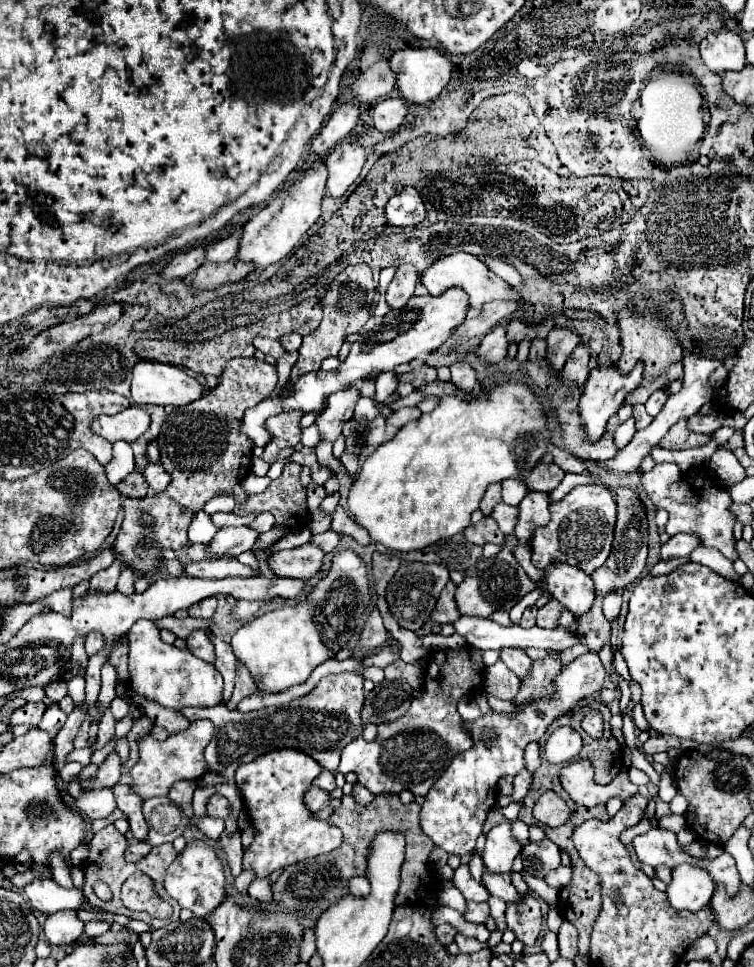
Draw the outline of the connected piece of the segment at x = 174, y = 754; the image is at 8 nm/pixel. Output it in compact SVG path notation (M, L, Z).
M193 721L185 733L177 733L177 735L169 737L165 743L157 743L151 735L143 737L139 741L141 759L131 769L133 787L137 787L135 793L139 793L139 797L143 801L147 801L151 797L165 797L175 781L201 779L209 771L209 765L203 757L203 751L209 745L211 737L213 737L213 723L211 721Z

